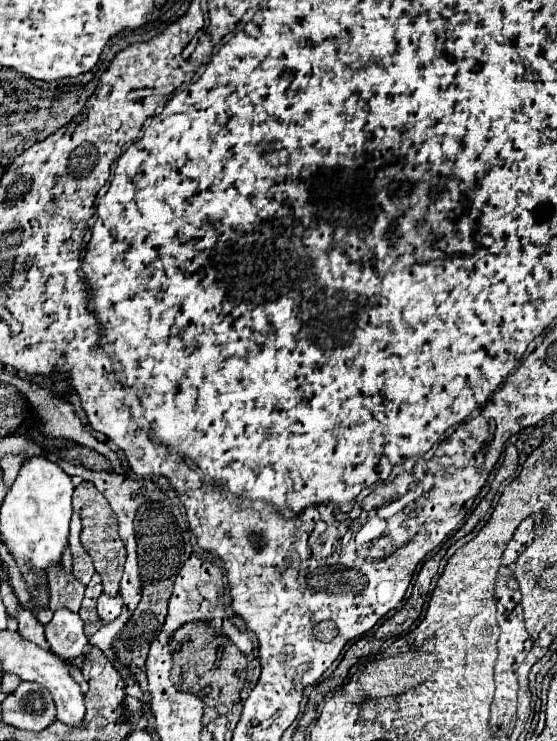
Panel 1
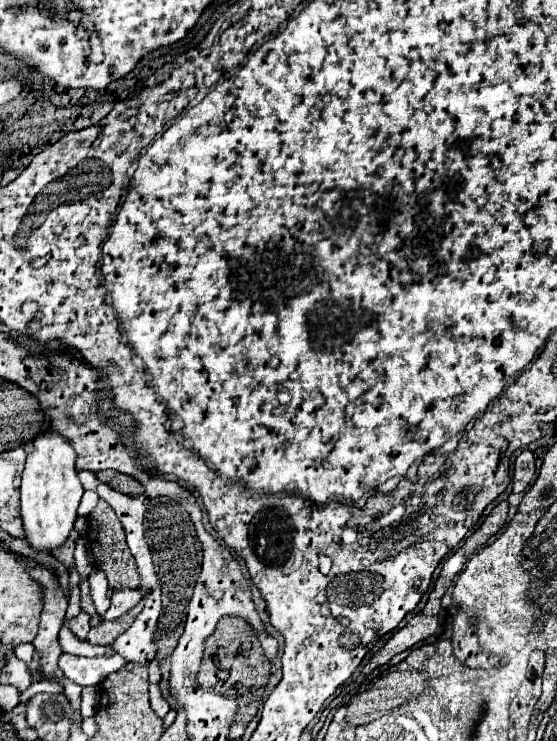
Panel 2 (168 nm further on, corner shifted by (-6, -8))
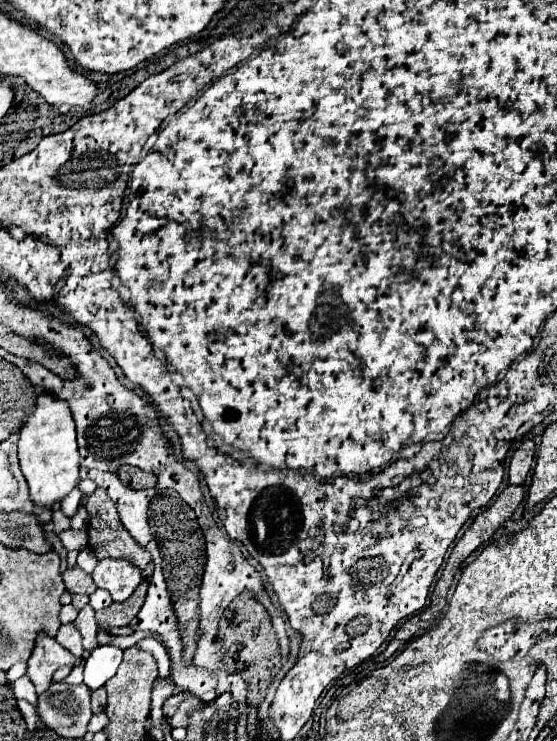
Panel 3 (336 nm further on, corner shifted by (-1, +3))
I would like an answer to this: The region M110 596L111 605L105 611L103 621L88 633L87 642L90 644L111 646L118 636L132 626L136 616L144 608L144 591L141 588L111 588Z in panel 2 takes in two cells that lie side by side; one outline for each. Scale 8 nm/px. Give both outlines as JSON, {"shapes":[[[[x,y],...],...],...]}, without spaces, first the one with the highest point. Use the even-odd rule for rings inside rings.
{"shapes":[[[[116,587],[110,589],[111,605],[105,611],[103,620],[112,621],[125,615],[129,609],[135,607],[144,599],[144,591],[141,588]]],[[[140,600],[135,607],[129,609],[129,611],[112,621],[103,620],[99,625],[92,627],[87,636],[87,642],[94,645],[100,646],[111,646],[111,643],[114,643],[114,640],[118,636],[123,635],[128,627],[132,626],[136,616],[144,608],[145,600]]]]}

